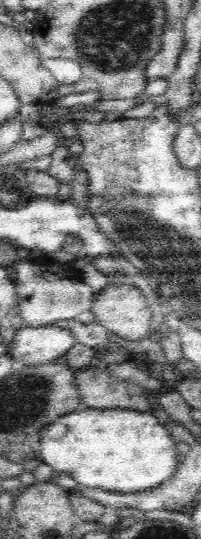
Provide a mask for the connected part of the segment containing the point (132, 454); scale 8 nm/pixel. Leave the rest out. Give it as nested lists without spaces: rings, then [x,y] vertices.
[[[79,408],[75,412],[70,412],[66,416],[62,416],[55,423],[44,428],[39,433],[40,447],[41,447],[41,461],[44,464],[48,464],[54,471],[55,474],[64,473],[77,482],[77,486],[86,487],[89,489],[100,489],[106,492],[113,492],[118,494],[134,494],[141,493],[147,490],[152,490],[160,486],[162,483],[168,482],[172,479],[172,476],[176,475],[177,469],[179,468],[179,454],[176,449],[177,442],[168,432],[167,428],[162,426],[160,422],[155,418],[152,413],[140,413],[137,411],[130,411],[127,409],[81,409]]]

